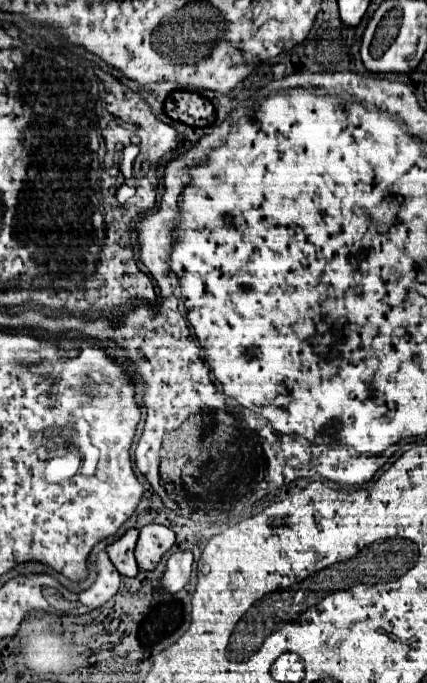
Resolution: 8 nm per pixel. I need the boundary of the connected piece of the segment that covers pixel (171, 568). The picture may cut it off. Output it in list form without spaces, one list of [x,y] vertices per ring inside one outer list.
[[[182,550],[170,556],[168,564],[166,564],[166,572],[162,576],[162,586],[168,592],[180,592],[192,576],[192,552],[190,550]]]

